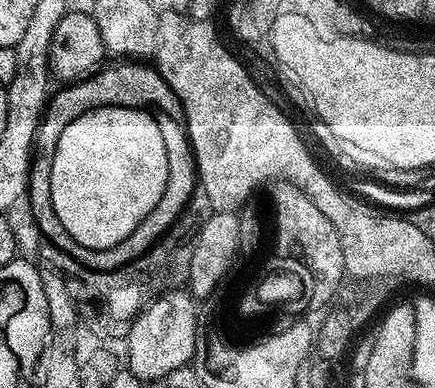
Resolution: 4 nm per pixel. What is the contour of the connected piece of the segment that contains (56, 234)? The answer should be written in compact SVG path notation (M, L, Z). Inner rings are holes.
M81 78L80 81L84 83L84 86L79 82L72 83L76 90L71 90L69 85L65 85L57 94L55 91L49 97L47 107L40 116L28 164L26 202L28 200L28 206L32 209L32 218L36 221L37 228L44 233L43 237L47 241L62 248L62 252L66 252L71 258L78 260L78 264L82 264L86 268L98 272L114 272L118 268L138 260L154 248L156 241L175 224L176 221L172 219L172 214L179 218L180 202L185 202L184 194L192 194L192 191L196 189L198 178L172 178L172 186L166 186L168 198L162 198L164 202L158 200L160 210L156 210L156 214L147 214L142 220L142 224L138 224L138 228L134 228L134 232L130 232L130 236L126 236L126 240L122 240L117 246L111 246L109 250L91 250L78 244L78 240L74 240L74 236L70 236L70 232L66 232L66 228L62 228L62 224L54 212L54 204L50 196L50 172L52 171L52 157L58 148L58 140L62 136L62 132L66 132L66 124L74 124L74 120L78 120L78 116L92 110L92 82L87 78Z

